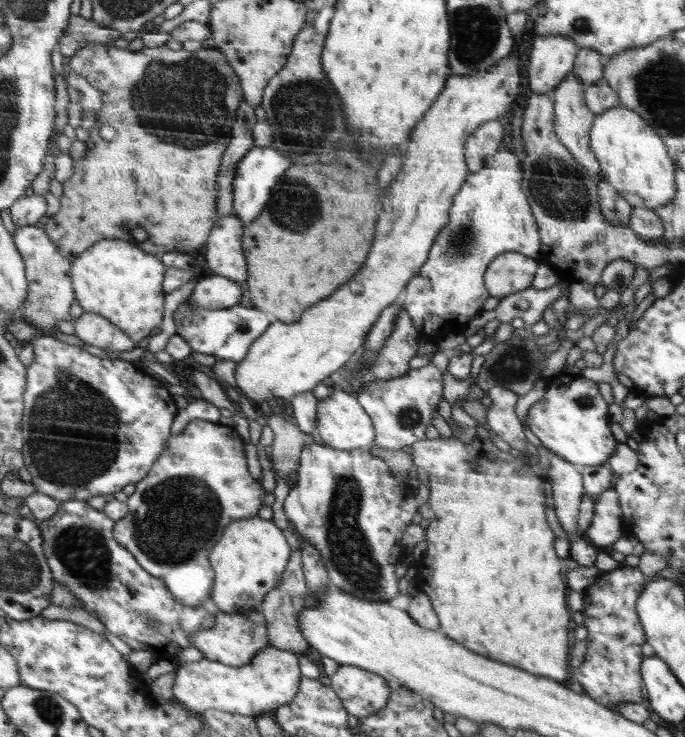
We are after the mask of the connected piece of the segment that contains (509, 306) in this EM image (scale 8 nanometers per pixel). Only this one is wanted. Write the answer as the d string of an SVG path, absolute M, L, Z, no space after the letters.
M558 281L554 286L544 290L527 288L525 291L505 296L493 310L483 312L482 316L471 320L470 328L463 334L468 338L495 318L501 323L510 323L514 318L522 318L527 327L530 327L542 319L542 314L548 306L569 291L570 284Z

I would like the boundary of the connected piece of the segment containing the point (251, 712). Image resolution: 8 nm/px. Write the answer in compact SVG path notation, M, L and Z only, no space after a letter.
M270 646L262 649L252 662L242 667L229 667L207 659L179 664L173 693L187 708L200 714L214 708L246 716L270 715L296 698L302 677L298 658L292 652Z

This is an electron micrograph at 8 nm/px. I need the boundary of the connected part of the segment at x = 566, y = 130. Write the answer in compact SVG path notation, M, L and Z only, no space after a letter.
M572 74L567 77L552 91L552 100L556 102L556 136L566 146L566 149L584 167L585 172L594 177L594 184L600 184L600 161L590 146L589 133L593 129L597 116L591 112L585 102L585 85L580 78Z

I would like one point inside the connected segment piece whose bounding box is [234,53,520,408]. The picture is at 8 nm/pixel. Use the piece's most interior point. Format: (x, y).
(289, 359)

